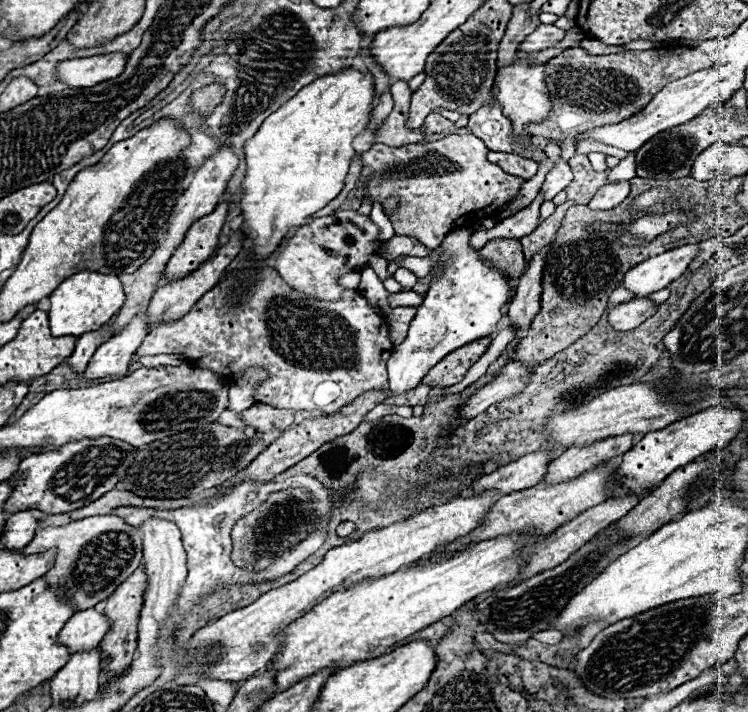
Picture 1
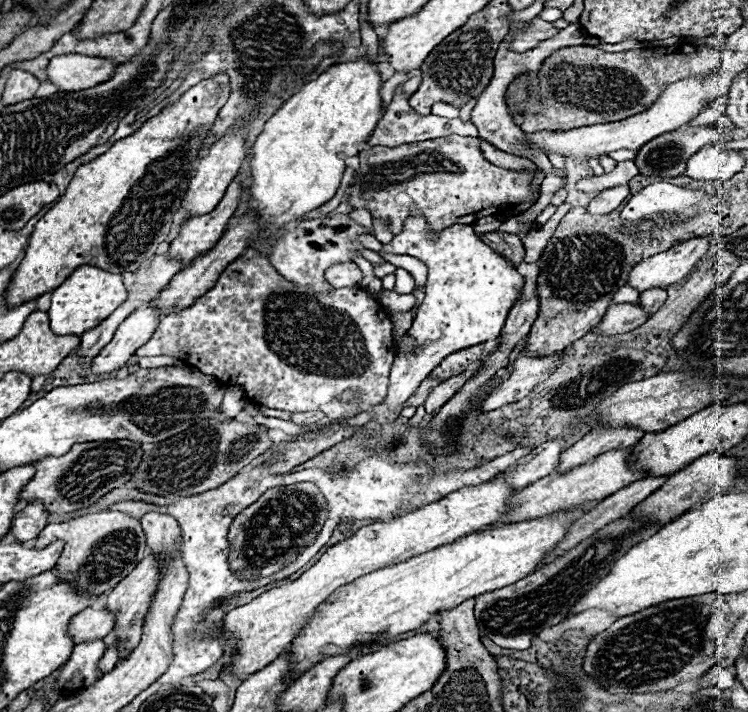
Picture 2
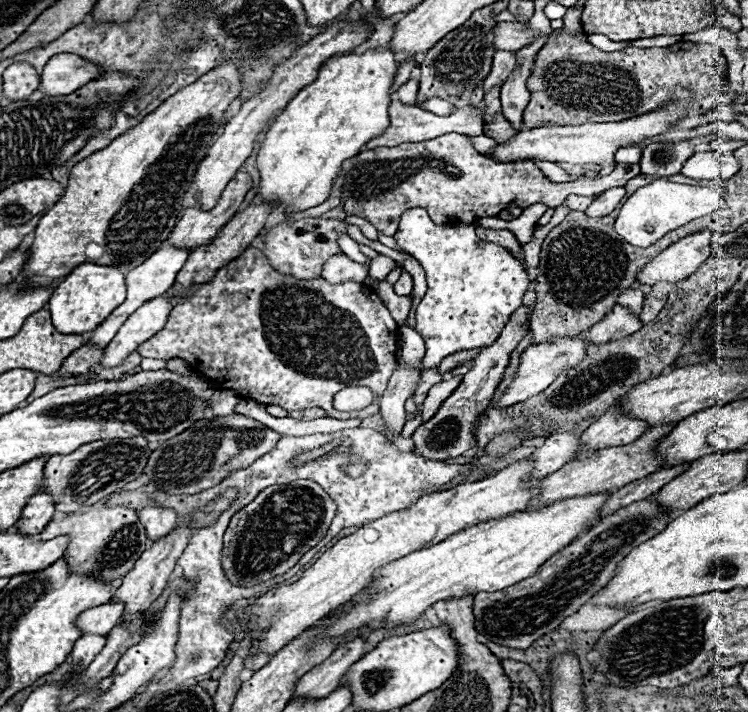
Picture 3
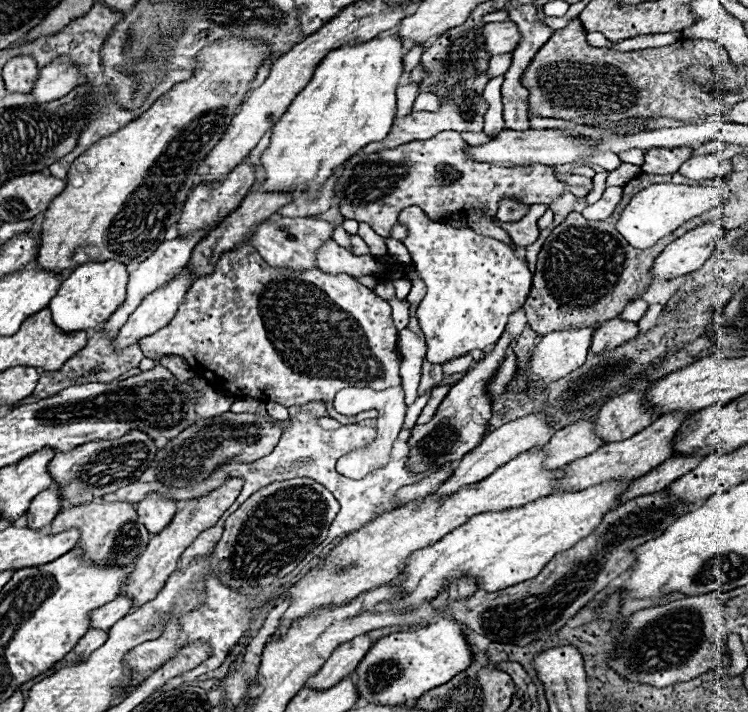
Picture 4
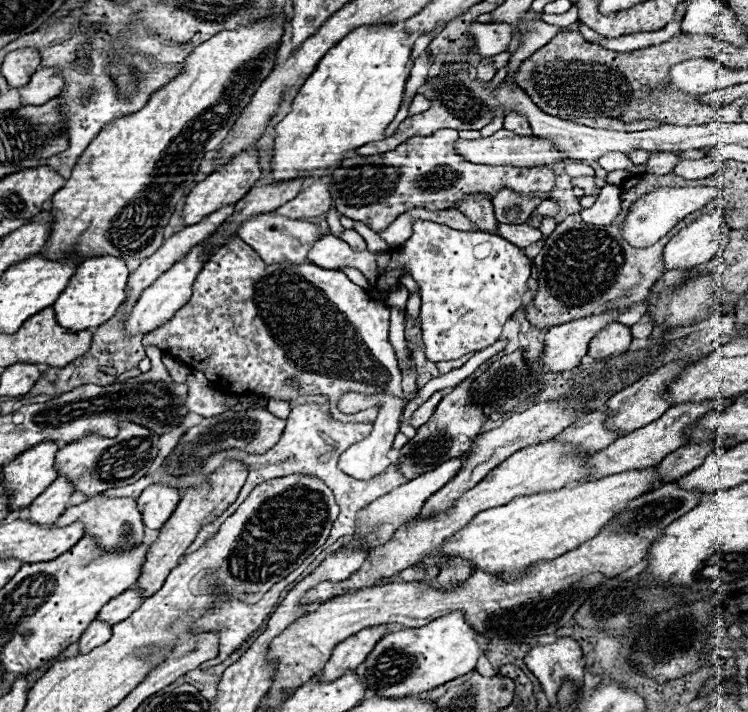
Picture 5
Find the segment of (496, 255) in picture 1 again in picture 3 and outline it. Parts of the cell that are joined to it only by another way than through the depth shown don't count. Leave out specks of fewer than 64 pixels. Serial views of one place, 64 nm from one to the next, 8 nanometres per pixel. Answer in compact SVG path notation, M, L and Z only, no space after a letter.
M476 226L476 234L482 240L492 240L492 242L508 248L512 254L516 254L520 250L520 244L516 242L516 238L508 230L488 230L488 228L482 228L482 226Z

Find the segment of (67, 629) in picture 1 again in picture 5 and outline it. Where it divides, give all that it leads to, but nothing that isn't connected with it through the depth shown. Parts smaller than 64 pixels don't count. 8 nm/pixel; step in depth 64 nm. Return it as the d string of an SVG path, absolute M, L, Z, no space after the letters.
M134 586L134 588L126 590L126 592L122 592L120 596L116 596L112 602L108 602L100 610L98 618L104 620L104 622L108 622L108 624L116 624L116 622L126 620L128 616L132 616L132 612L136 612L136 608L140 608L140 604L144 600L146 598L142 596L142 590L138 586Z

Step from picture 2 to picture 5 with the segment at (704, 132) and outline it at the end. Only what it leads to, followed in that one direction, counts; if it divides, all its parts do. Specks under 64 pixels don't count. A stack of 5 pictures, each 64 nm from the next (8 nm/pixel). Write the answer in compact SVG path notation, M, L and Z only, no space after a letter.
M652 152L650 160L646 162L646 172L654 176L664 176L670 174L678 162L680 158L674 152Z

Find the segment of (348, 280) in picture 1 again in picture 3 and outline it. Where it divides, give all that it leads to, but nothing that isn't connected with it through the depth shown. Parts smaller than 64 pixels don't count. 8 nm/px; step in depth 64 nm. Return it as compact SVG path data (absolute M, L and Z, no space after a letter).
M336 254L336 256L330 256L328 262L324 262L322 276L328 282L342 282L342 280L364 282L364 278L368 276L368 270L370 270L370 264L360 264L350 260L346 254Z

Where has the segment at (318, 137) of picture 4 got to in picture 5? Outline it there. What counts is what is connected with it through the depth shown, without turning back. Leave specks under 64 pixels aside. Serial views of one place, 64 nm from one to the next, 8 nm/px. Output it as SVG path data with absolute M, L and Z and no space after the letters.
M392 22L358 26L324 54L324 58L318 62L318 66L294 98L290 114L286 114L280 124L276 124L272 180L278 182L296 176L324 176L326 168L340 166L340 162L344 160L344 152L384 138L384 130L394 120L404 96L408 76L408 70L404 68L412 54L412 46L404 44L408 36L408 30L398 28Z

